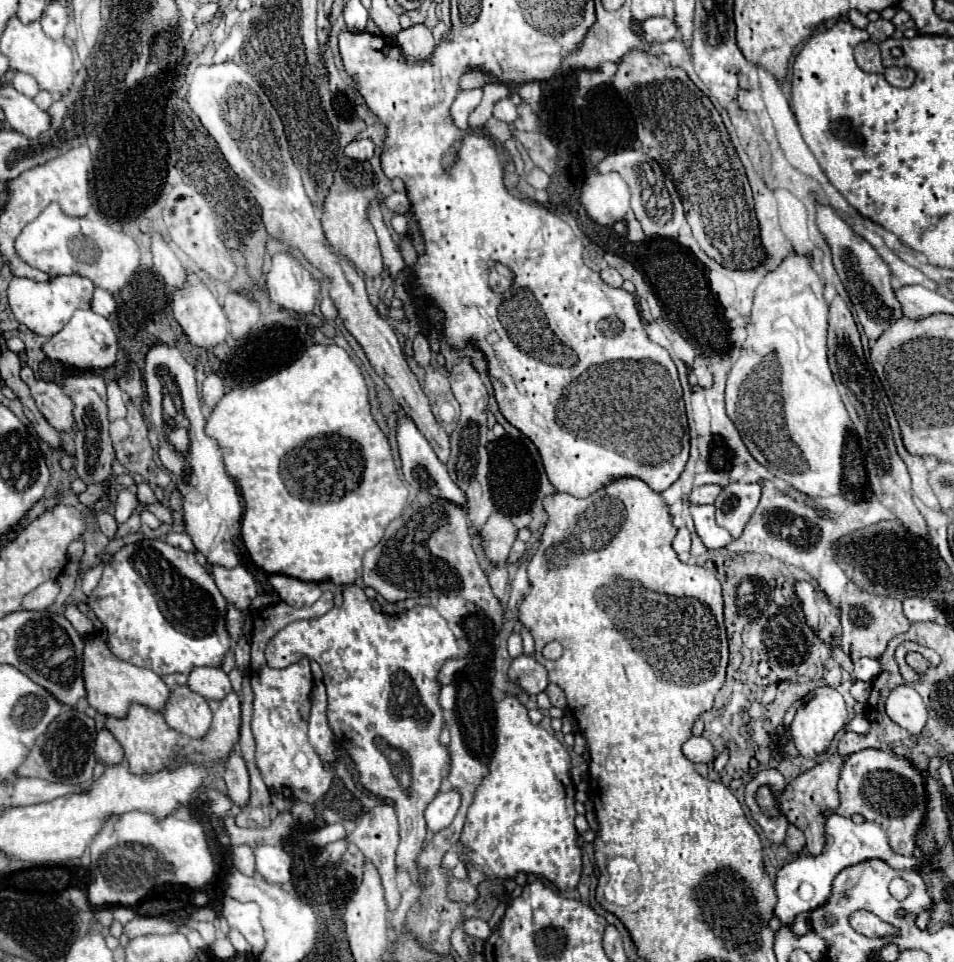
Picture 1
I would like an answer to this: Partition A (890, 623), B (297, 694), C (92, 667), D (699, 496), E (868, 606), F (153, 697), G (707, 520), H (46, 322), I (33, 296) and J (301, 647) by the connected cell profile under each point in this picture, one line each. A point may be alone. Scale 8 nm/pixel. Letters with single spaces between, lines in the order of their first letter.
A E
B
C F
D
G
H I
J

